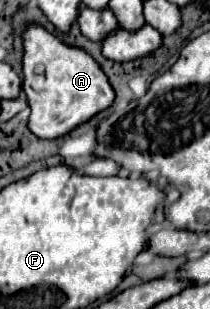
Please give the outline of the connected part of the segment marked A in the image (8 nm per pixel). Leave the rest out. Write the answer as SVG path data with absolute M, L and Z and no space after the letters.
M39 24L29 26L23 40L23 90L29 98L29 128L35 136L47 140L61 138L113 104L115 90L109 84L109 78L85 50L63 44Z

